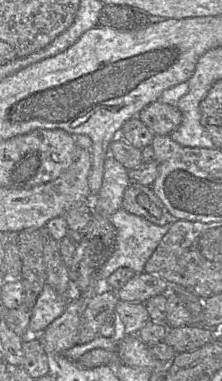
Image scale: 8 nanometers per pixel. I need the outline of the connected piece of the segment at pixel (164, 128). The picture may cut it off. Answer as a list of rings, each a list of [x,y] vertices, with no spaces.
[[[155,101],[145,107],[138,118],[155,135],[169,135],[180,125],[182,114],[176,105]]]

